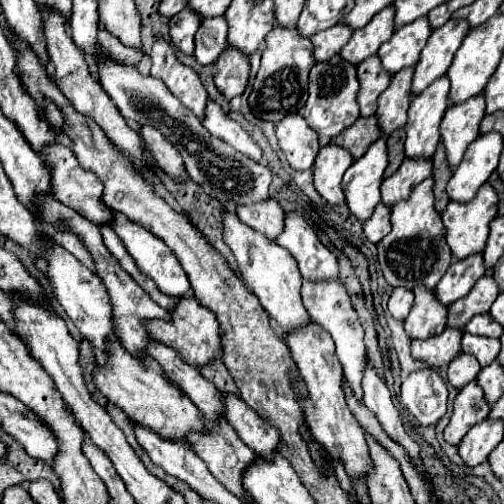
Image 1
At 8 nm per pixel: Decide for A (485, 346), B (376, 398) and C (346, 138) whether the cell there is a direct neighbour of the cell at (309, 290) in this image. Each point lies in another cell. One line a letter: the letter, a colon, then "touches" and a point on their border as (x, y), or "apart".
A: apart
B: touches (362, 378)
C: apart

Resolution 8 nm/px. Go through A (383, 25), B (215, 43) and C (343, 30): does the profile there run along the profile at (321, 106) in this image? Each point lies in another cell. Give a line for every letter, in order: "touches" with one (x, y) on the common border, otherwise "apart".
A: touches (346, 60)
B: apart
C: touches (328, 58)

